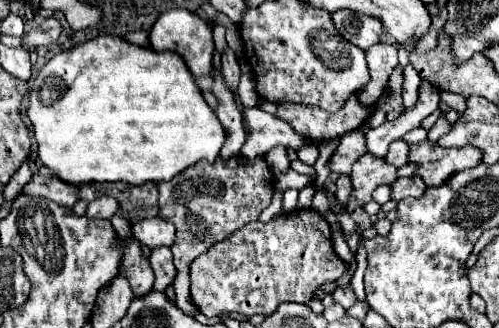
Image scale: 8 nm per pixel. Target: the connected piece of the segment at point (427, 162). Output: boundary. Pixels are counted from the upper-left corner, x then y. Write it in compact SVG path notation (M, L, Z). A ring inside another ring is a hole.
M424 139L410 145L408 163L416 165L412 177L422 177L426 187L440 187L452 175L470 167L478 167L482 163L482 151L474 145L442 147Z

